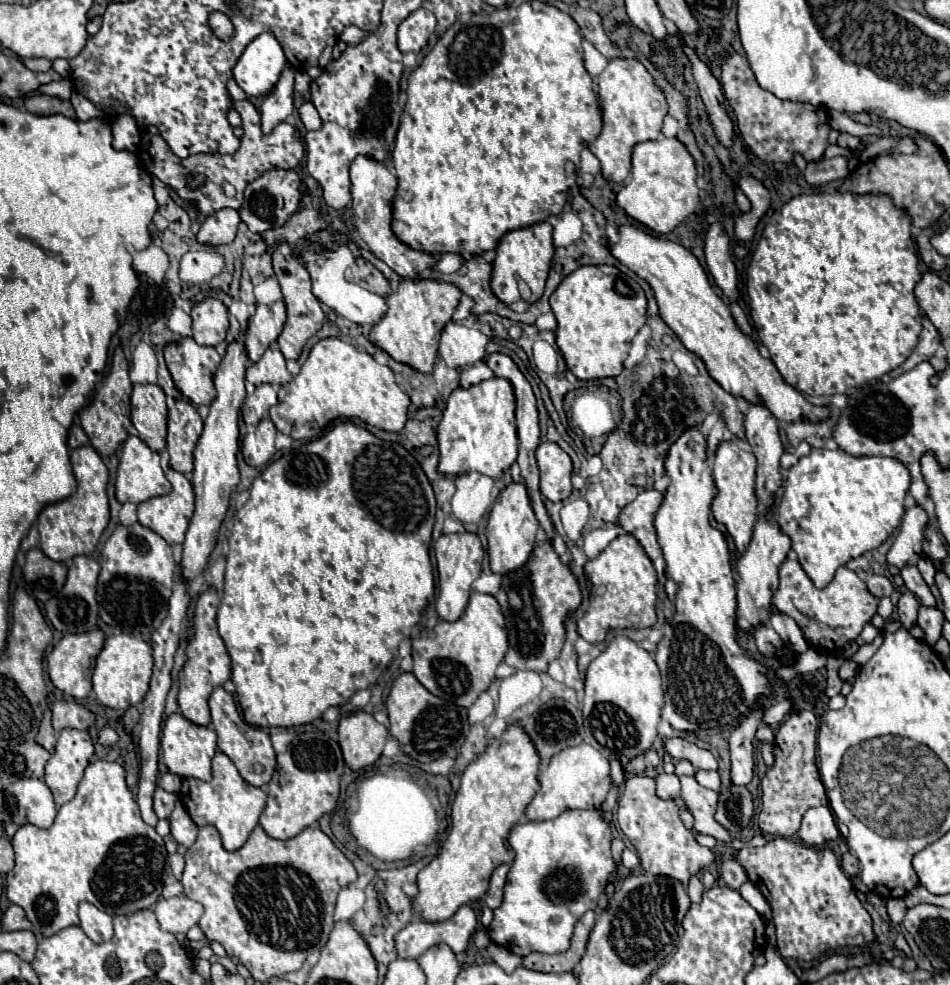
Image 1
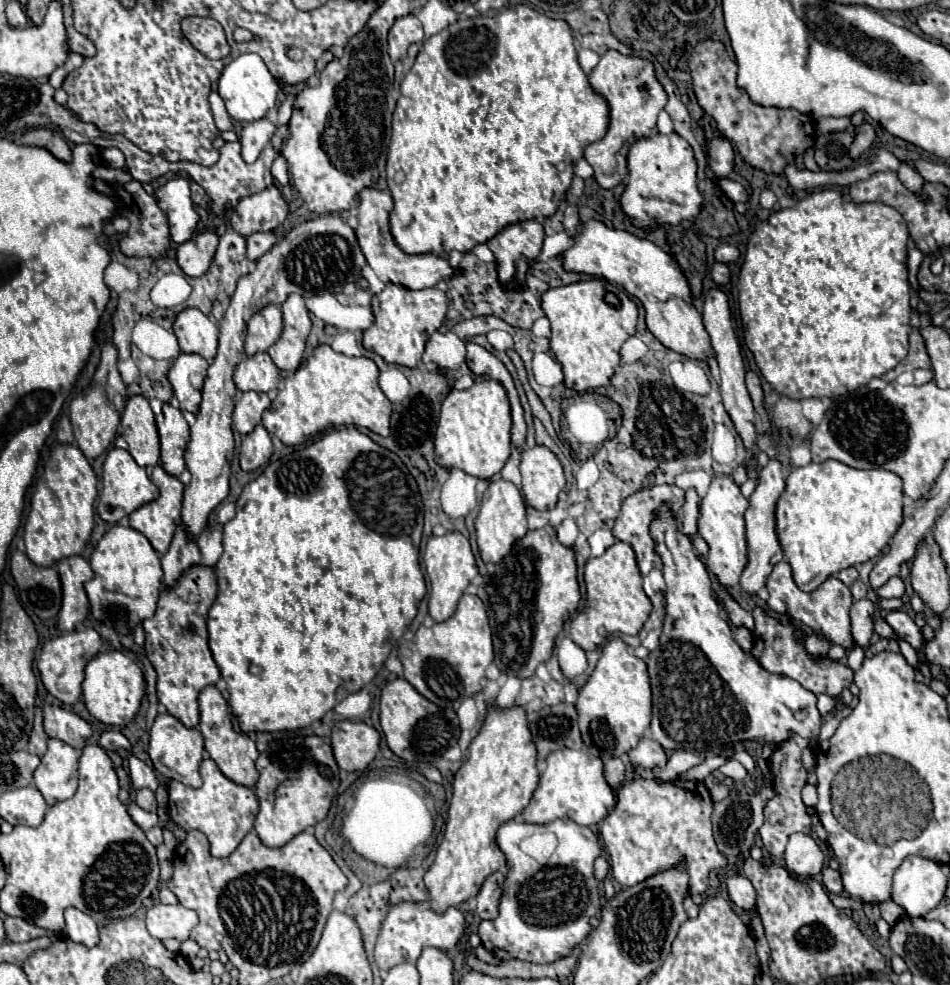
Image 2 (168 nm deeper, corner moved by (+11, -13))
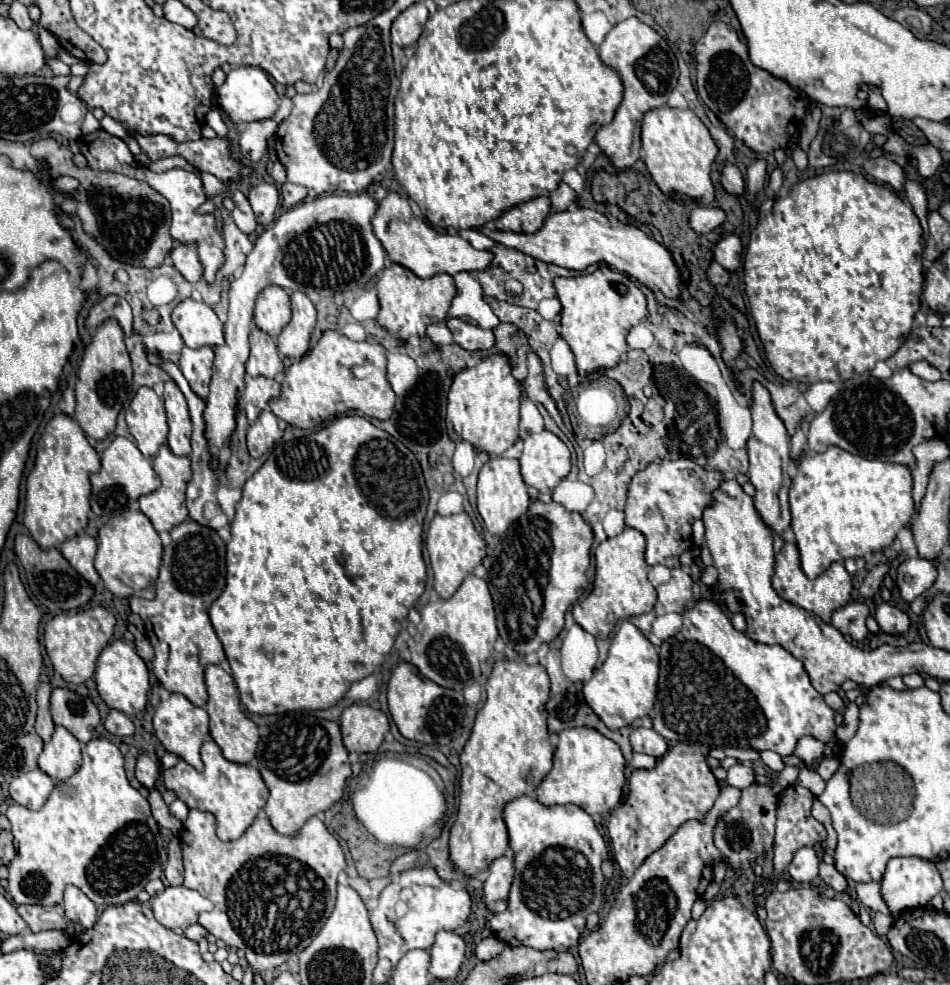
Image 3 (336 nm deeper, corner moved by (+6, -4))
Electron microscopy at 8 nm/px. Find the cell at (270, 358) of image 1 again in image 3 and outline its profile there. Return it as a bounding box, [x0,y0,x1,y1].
[245,328,283,378]

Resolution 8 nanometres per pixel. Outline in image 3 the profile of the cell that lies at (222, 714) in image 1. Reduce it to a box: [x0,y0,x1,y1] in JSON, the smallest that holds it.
[205,666,259,764]

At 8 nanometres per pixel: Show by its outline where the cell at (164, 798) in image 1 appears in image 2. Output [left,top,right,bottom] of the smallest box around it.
[136,789,156,811]

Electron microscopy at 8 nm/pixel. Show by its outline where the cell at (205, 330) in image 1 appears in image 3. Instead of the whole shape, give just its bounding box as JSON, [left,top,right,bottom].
[173,298,223,348]

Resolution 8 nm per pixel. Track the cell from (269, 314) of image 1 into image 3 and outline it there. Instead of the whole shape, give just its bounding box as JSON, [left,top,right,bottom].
[255,286,291,338]

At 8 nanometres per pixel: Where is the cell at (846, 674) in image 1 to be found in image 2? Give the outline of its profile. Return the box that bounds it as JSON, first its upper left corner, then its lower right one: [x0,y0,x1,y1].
[648,507,822,753]

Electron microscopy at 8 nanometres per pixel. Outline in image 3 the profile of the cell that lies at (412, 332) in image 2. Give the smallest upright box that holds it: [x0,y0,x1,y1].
[377,264,457,342]

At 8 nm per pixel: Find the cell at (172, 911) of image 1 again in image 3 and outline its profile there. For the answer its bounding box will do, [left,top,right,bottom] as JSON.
[149,886,213,930]

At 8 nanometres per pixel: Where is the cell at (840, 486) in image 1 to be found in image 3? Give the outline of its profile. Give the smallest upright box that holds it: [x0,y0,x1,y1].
[789,446,913,578]

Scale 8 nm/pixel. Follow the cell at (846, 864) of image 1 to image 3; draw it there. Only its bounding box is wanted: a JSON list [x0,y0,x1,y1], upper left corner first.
[819,862,847,892]

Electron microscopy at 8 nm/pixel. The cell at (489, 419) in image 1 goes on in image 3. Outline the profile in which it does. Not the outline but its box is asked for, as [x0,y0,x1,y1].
[447,356,519,456]

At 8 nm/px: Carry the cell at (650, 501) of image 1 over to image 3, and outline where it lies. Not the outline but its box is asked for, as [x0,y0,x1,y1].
[625,458,723,568]

